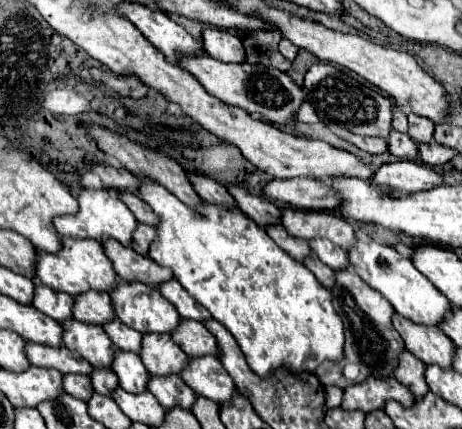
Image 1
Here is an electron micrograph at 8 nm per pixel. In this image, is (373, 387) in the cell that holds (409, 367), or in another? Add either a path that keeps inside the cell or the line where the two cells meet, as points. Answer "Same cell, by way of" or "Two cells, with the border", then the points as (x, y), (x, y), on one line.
Two cells, with the border (394, 377), (396, 377), (398, 382), (408, 387), (408, 390), (412, 392), (415, 399)

